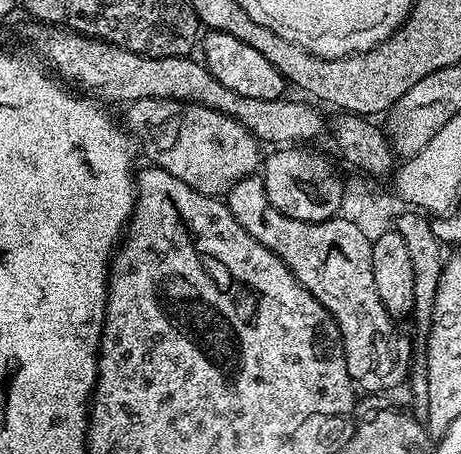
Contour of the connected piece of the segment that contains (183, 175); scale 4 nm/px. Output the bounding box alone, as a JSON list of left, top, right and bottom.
[123,99,261,198]

